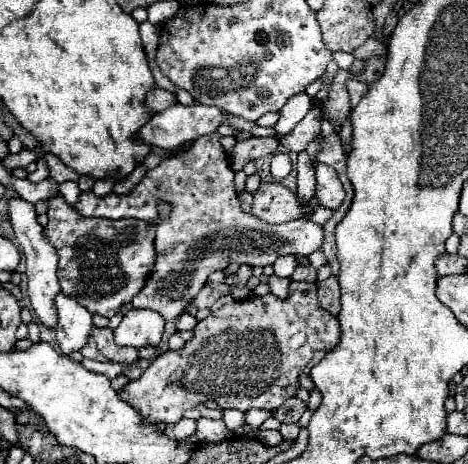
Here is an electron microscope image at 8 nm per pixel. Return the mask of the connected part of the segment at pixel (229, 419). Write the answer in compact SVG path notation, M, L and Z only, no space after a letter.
M222 410L224 412L224 424L230 432L236 432L240 426L244 426L244 412L240 410Z

